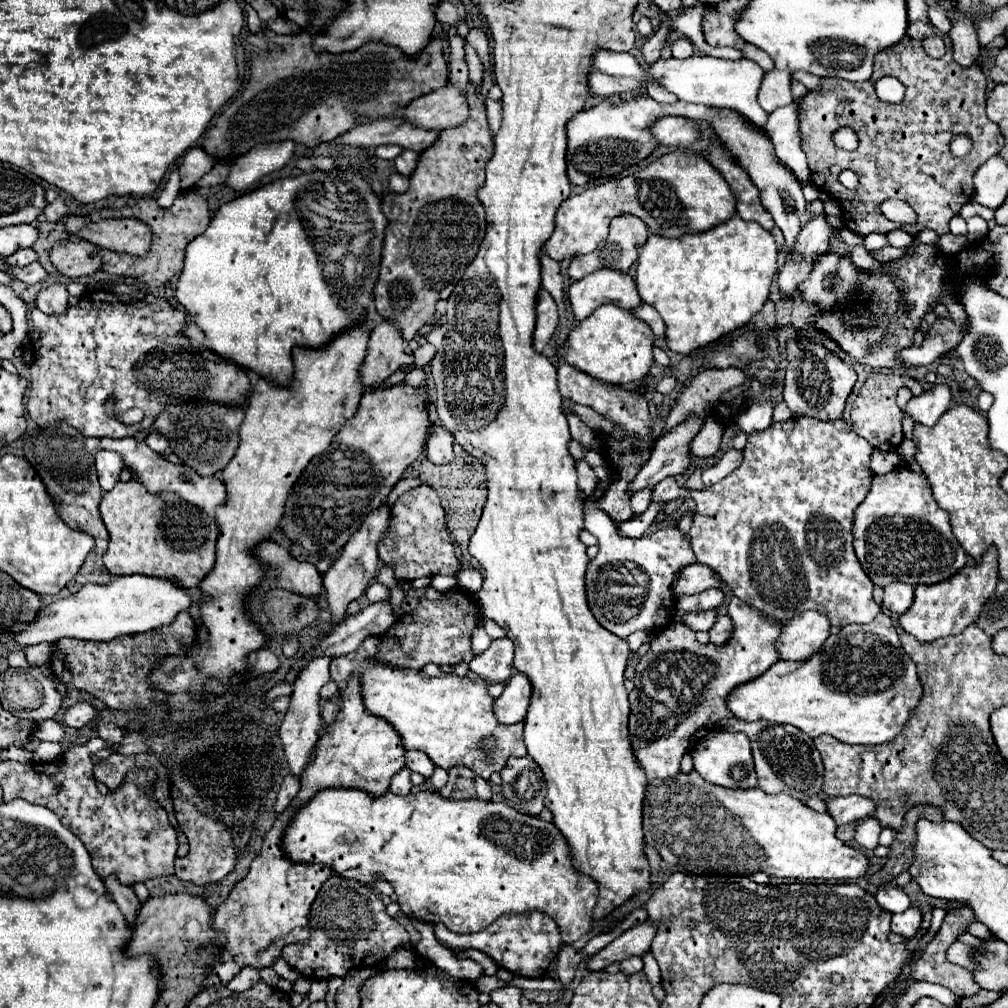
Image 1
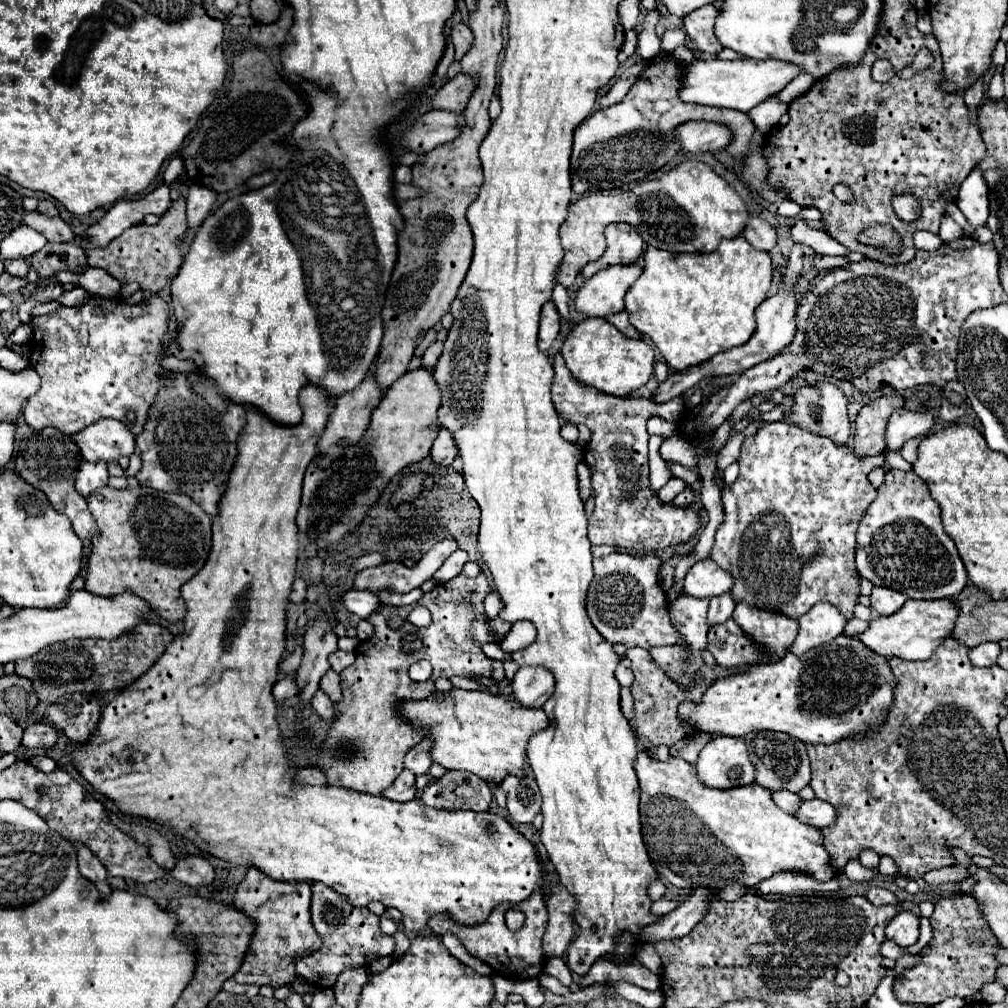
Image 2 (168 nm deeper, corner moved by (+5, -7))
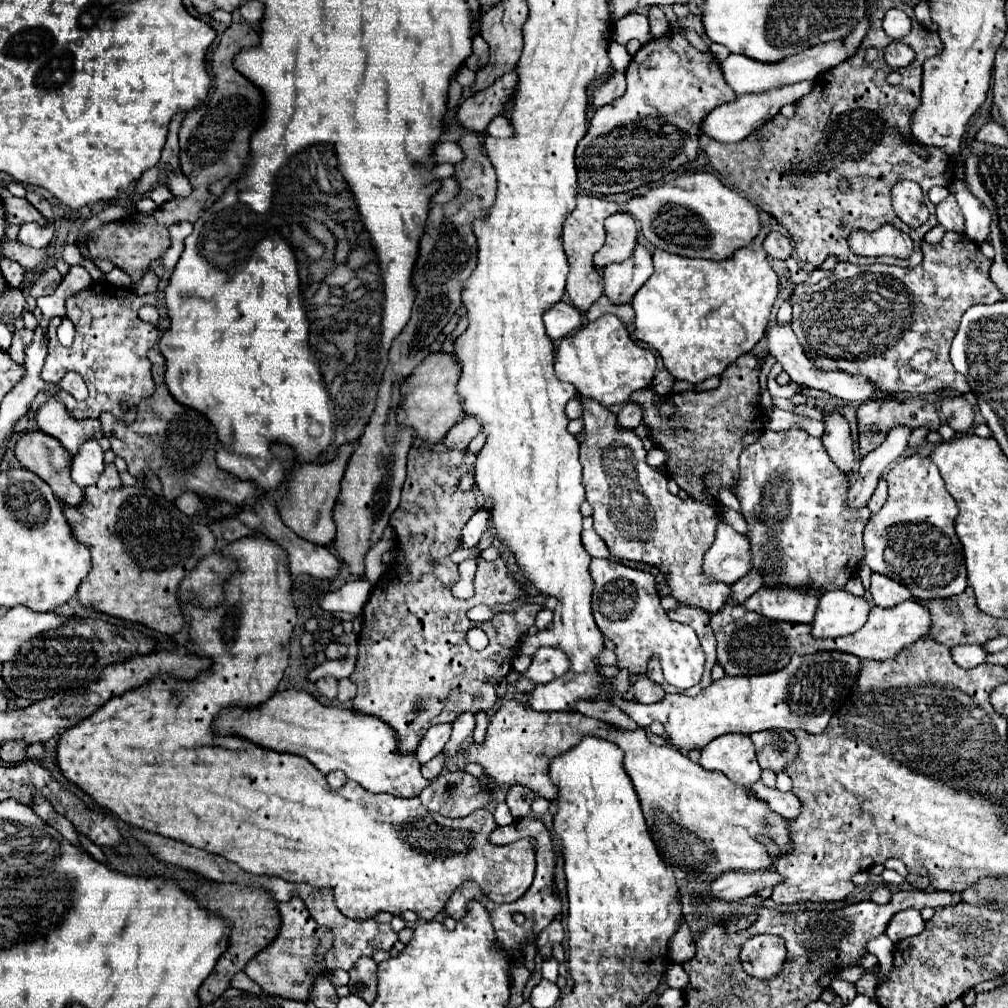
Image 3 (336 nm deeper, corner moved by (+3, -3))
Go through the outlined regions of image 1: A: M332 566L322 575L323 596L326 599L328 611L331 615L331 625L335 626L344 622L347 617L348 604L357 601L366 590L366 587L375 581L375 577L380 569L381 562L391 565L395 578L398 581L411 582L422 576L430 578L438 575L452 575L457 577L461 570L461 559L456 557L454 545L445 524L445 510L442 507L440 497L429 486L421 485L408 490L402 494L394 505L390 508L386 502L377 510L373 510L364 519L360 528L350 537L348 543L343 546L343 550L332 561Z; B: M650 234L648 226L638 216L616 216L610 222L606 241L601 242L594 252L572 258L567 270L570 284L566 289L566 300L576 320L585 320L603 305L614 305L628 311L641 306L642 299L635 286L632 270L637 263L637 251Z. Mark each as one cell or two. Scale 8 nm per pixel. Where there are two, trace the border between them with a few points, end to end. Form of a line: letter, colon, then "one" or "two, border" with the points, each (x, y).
A: two, border (391, 508), (389, 510), (387, 528), (376, 546), (380, 562)
B: two, border (631, 272), (621, 273), (605, 267), (570, 282)

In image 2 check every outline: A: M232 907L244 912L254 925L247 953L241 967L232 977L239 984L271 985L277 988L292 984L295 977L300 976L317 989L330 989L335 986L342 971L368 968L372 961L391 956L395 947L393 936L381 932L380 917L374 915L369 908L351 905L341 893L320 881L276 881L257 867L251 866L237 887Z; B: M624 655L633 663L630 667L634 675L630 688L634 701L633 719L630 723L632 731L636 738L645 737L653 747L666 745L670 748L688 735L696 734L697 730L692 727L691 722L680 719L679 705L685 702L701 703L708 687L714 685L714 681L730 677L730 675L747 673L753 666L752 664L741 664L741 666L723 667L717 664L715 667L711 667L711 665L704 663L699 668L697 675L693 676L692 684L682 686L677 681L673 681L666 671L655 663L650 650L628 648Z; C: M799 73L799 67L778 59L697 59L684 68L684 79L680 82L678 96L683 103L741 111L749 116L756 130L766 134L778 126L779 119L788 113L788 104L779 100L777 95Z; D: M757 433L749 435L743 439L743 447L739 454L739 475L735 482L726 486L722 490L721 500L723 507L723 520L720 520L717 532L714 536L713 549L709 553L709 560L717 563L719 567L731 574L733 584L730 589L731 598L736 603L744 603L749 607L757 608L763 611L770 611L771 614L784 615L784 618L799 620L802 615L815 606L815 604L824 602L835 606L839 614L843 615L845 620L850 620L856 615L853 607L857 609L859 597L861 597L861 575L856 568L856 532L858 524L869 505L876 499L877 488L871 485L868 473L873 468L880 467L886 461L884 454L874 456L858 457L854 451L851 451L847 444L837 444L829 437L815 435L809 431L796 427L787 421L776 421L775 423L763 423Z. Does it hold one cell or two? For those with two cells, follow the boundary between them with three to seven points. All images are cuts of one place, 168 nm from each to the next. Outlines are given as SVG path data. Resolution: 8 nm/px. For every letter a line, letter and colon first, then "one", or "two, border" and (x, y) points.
A: two, border (310, 882), (311, 924), (321, 942), (316, 950), (303, 955), (295, 963), (296, 975)
B: one
C: two, border (776, 95), (770, 95), (761, 100), (746, 113)
D: one

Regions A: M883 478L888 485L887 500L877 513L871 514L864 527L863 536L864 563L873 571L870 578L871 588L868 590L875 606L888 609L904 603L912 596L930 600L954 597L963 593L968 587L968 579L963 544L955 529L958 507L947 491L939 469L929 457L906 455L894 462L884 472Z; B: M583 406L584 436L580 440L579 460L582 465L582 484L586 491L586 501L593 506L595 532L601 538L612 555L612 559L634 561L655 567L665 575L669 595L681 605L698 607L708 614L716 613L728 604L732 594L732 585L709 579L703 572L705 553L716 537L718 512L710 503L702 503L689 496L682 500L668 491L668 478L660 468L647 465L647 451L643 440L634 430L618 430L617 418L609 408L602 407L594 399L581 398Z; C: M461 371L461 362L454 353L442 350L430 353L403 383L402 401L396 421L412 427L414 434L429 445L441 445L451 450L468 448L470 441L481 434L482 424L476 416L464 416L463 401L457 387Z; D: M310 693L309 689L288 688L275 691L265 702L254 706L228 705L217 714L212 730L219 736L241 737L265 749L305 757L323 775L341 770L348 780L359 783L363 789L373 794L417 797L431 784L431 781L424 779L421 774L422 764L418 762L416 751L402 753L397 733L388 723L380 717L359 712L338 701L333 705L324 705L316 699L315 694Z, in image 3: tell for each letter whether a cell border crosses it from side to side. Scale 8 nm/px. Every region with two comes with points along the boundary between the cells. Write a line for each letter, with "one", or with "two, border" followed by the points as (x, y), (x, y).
A: two, border (873, 572), (886, 574), (900, 582), (912, 595)
B: one
C: two, border (464, 416), (444, 435), (440, 442), (441, 444)
D: one

